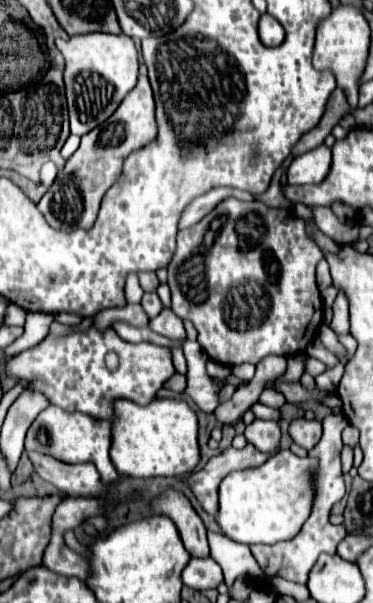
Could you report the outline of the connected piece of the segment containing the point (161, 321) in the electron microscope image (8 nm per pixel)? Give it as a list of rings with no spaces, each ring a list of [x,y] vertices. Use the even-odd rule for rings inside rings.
[[[162,309],[162,313],[154,319],[150,319],[148,327],[154,331],[154,333],[160,333],[168,339],[186,339],[186,329],[182,325],[182,319],[176,317],[170,309]]]

